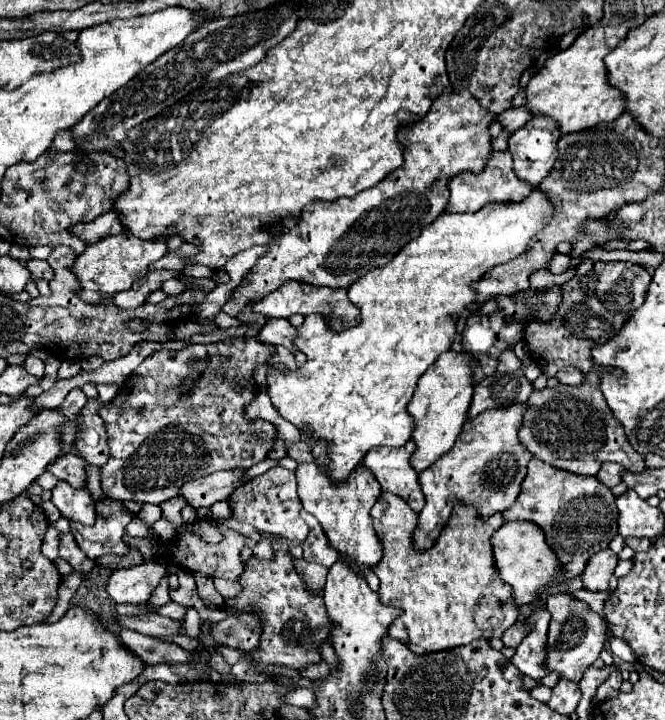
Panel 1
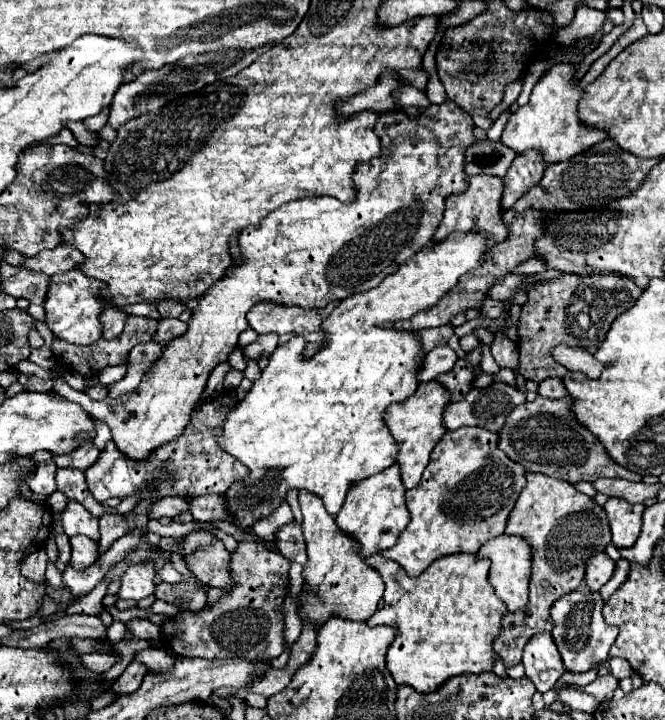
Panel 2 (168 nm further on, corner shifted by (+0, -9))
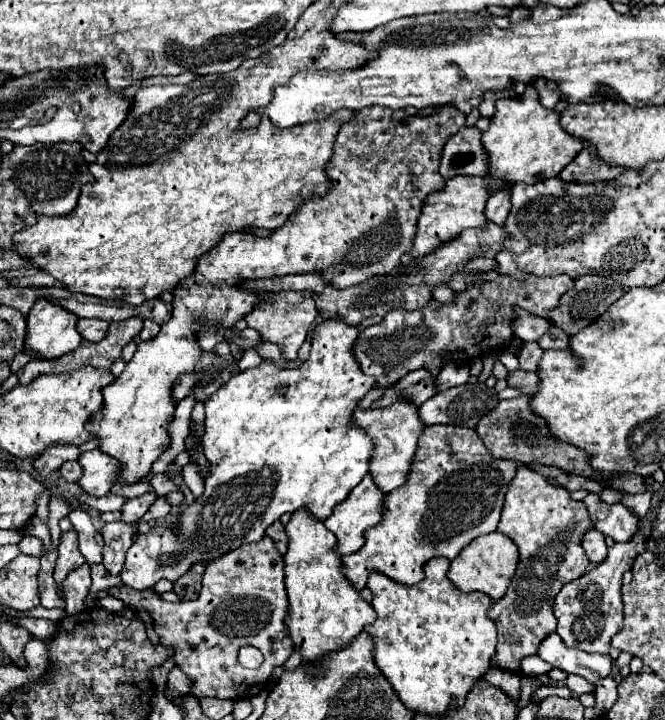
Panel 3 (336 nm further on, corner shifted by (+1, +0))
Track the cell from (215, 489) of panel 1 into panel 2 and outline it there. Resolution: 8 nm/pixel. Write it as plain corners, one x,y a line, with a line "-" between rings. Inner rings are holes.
166,496
162,500
156,500
150,510
148,510
148,518
150,520
158,520
162,516
176,516
180,512
186,512
188,510
188,500
186,498
180,498
180,496

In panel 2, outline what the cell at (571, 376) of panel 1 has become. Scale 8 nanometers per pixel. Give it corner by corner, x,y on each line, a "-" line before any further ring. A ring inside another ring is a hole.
546,378
538,384
538,394
544,398
564,398
566,388
562,386
560,378

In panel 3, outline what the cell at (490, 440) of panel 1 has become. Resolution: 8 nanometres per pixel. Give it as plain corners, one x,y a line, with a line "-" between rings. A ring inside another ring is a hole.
429,425
421,435
421,447
417,449
413,471
409,471
409,483
389,493
385,499
385,519
377,527
365,533
365,545
353,553
343,557
345,575
353,581
353,585
361,591
371,571
381,571
387,577
413,585
423,577
423,565
433,557
455,559
473,539
487,535
497,529
505,493
509,483
517,475
517,463
507,459
495,459
483,441
479,439
475,429
459,427
459,425

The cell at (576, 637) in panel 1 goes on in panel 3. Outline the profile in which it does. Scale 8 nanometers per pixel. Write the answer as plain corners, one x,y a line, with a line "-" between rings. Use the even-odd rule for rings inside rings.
639,529
629,541
615,543
609,549
609,557
605,563
593,567
579,579
565,583
565,587
557,593
553,603
553,613
557,617
557,635
563,639
567,647
577,647
587,653
609,653
611,637
623,627
623,601
621,601
621,577
631,569
633,559
645,551
647,537

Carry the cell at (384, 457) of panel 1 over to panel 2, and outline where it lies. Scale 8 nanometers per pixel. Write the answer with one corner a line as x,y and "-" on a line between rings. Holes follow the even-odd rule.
398,464
370,476
366,480
360,480
350,488
344,506
342,506
340,514
336,516
336,524
342,532
350,534
352,538
358,538
364,558
376,554
378,550
394,546
402,528
408,526
410,514
408,514
408,508
404,502
404,494
406,494
406,488
402,486

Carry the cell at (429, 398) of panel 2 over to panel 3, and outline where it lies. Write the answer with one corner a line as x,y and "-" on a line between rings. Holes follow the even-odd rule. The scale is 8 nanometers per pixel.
399,397
389,407
369,407
369,409
357,409
355,419
365,431
369,431
373,443
375,443
375,455
371,463
371,473
375,477
375,483
383,487
385,493
391,493
393,489
401,487
407,481
407,475
413,467
413,459
417,453
419,437
425,431
425,423
419,417
419,407
407,399

